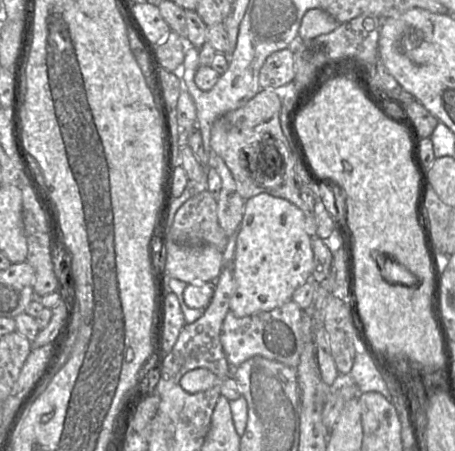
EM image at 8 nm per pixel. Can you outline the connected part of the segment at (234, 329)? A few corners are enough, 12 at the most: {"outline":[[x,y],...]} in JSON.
{"outline":[[293,300],[241,318],[220,340],[237,367],[259,355],[296,369],[302,311]]}

